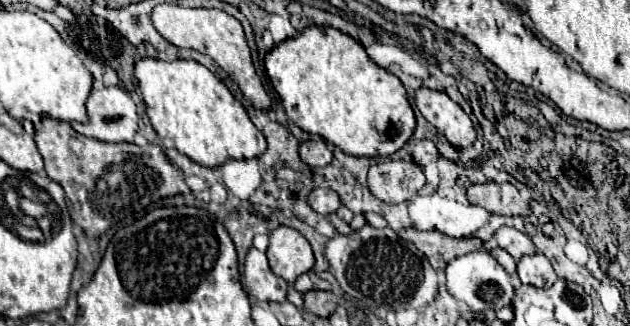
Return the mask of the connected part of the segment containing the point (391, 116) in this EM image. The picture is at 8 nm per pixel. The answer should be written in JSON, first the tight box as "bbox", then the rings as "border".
{"bbox":[265,26,415,158],"border":[[[311,26],[299,36],[285,40],[265,56],[267,74],[283,100],[285,114],[305,132],[319,134],[349,156],[379,158],[397,152],[415,130],[415,114],[401,80],[369,60],[367,52],[351,36],[331,26]]]}

